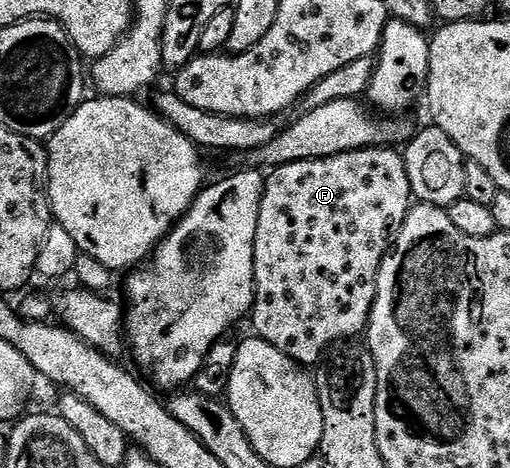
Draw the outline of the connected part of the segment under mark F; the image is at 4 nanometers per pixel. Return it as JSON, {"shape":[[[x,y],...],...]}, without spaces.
{"shape":[[[371,148],[363,150],[346,151],[330,158],[310,159],[298,163],[286,163],[271,169],[265,175],[266,187],[258,213],[256,224],[256,240],[254,241],[254,318],[253,333],[263,338],[268,344],[280,348],[299,364],[317,363],[324,351],[331,344],[339,340],[354,340],[365,335],[366,326],[370,322],[370,309],[376,296],[378,287],[378,273],[380,264],[384,260],[387,250],[392,245],[392,235],[406,219],[412,205],[412,195],[408,184],[408,168],[406,159],[394,148]]]}

